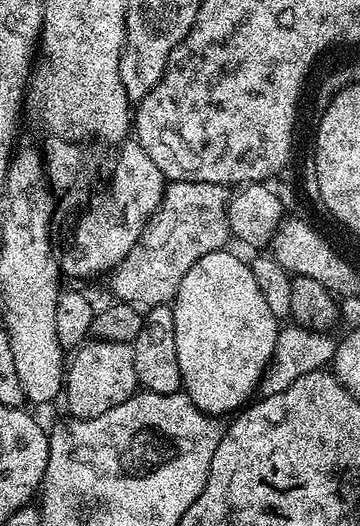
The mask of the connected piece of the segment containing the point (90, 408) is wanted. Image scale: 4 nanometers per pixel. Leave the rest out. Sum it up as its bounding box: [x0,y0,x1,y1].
[62,338,138,420]

